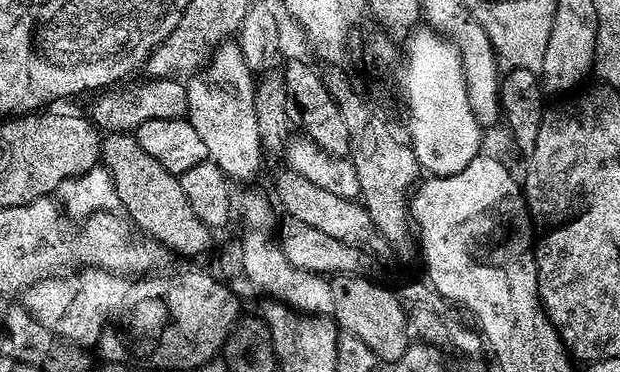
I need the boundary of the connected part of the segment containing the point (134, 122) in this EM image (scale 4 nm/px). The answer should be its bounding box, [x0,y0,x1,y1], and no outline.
[87,75,189,133]

